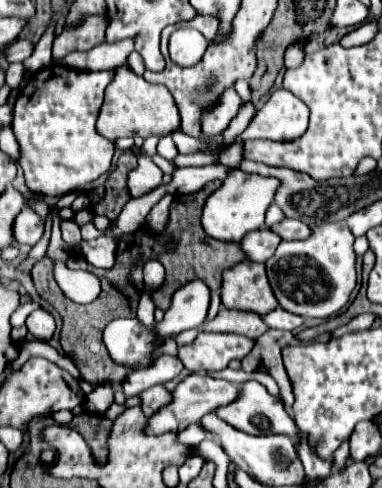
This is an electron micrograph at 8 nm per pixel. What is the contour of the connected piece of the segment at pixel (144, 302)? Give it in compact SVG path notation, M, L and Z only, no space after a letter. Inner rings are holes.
M142 292L139 298L136 316L146 328L152 328L152 324L154 324L154 310L156 310L156 306L150 300L150 294L148 292Z

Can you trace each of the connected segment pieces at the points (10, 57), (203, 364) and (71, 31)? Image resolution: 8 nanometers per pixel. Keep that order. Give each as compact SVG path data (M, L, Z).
M16 40L14 44L6 46L4 50L4 58L8 62L24 62L28 56L32 56L34 44L30 40Z
M200 332L192 346L180 348L178 358L190 372L218 372L230 360L242 360L254 348L254 340L240 334Z
M86 16L78 26L68 26L54 40L54 60L62 60L70 52L86 52L104 42L108 18L106 16Z

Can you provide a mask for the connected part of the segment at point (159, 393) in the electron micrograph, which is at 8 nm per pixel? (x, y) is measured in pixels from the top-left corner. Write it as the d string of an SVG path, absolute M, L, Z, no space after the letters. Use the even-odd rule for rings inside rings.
M162 384L160 386L152 386L148 390L144 390L140 394L142 398L142 410L146 416L152 416L154 412L158 412L160 408L168 406L172 402L172 392L168 392Z

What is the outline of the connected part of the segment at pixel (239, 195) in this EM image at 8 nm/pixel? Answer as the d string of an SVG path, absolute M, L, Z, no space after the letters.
M232 168L224 178L222 186L206 200L206 206L202 212L204 230L208 232L208 236L216 240L240 242L248 232L256 228L264 228L264 216L270 204L274 202L278 186L280 186L278 178L250 174L240 168Z

